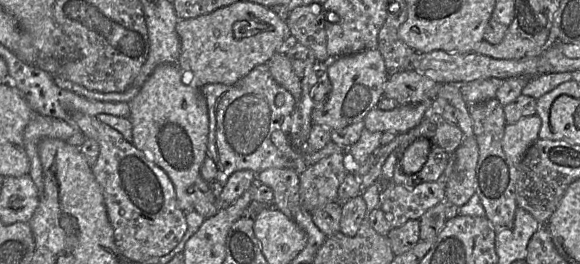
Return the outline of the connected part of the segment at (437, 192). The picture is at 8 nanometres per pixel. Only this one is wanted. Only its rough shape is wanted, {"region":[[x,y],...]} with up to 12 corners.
{"region":[[385,183],[379,208],[391,228],[445,201],[445,185]]}

